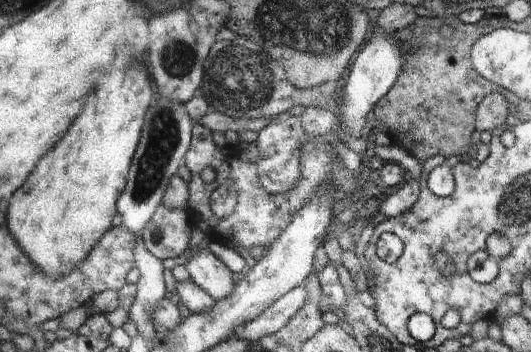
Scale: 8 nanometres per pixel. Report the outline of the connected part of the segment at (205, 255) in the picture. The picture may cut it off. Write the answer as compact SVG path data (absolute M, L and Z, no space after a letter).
M210 247L196 250L186 265L191 278L216 300L225 300L236 289L237 276Z

